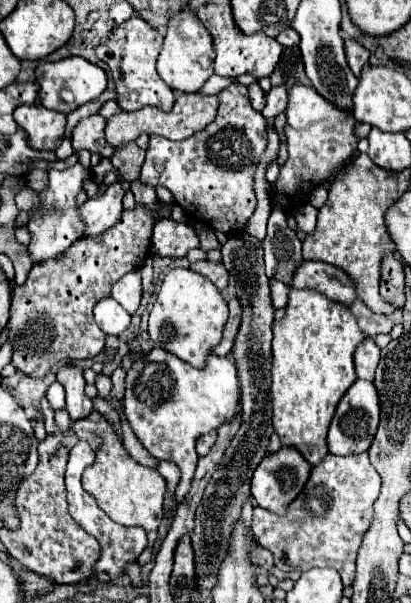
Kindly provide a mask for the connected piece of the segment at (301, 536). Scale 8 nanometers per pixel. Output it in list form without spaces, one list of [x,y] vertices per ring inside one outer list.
[[[366,453],[338,457],[326,455],[326,465],[316,465],[306,489],[292,501],[286,515],[270,513],[262,507],[254,509],[252,533],[256,541],[270,549],[274,565],[286,573],[312,567],[332,567],[342,575],[344,585],[352,585],[356,575],[356,553],[364,531],[370,527],[374,515],[374,501],[380,493],[380,475],[372,467]]]

